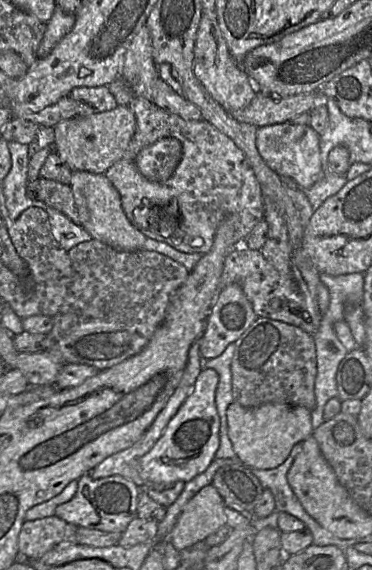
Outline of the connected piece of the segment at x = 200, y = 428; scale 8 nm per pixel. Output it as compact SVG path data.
M204 369L198 374L185 401L166 425L162 436L141 459L142 478L146 483L187 483L203 473L216 458L221 427L215 402L218 383L219 375L213 369Z

